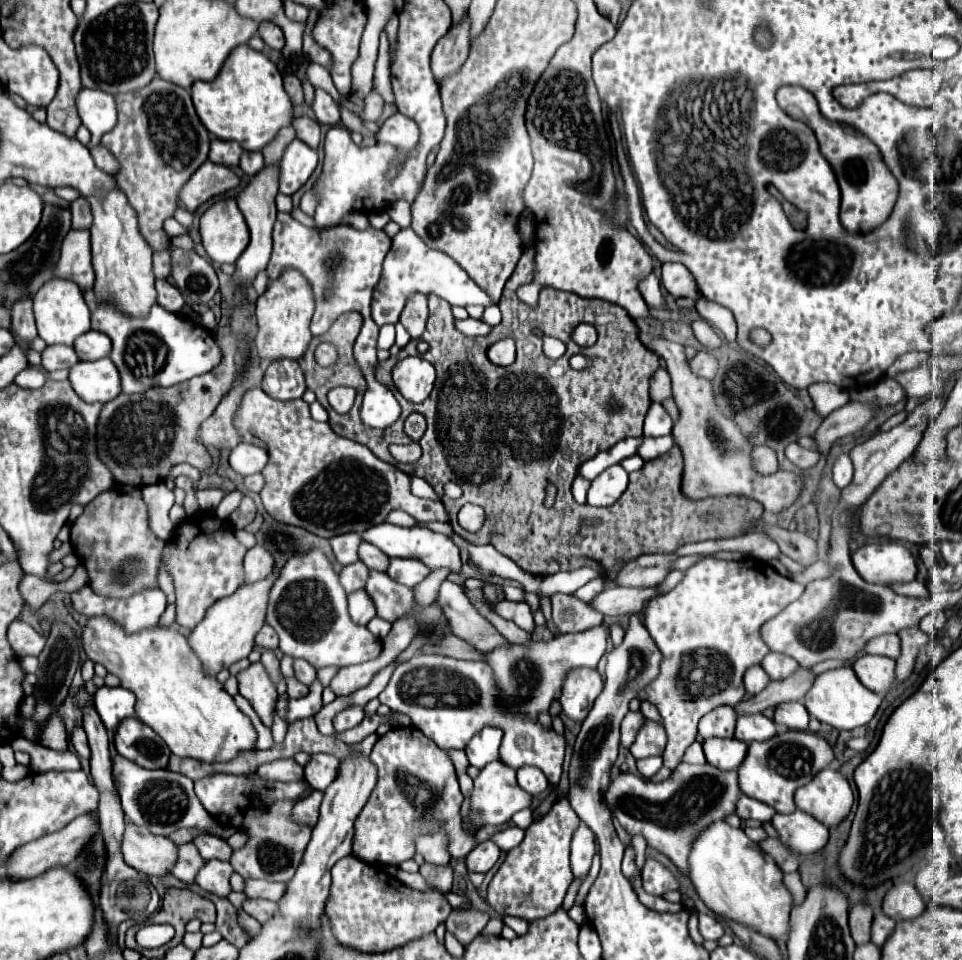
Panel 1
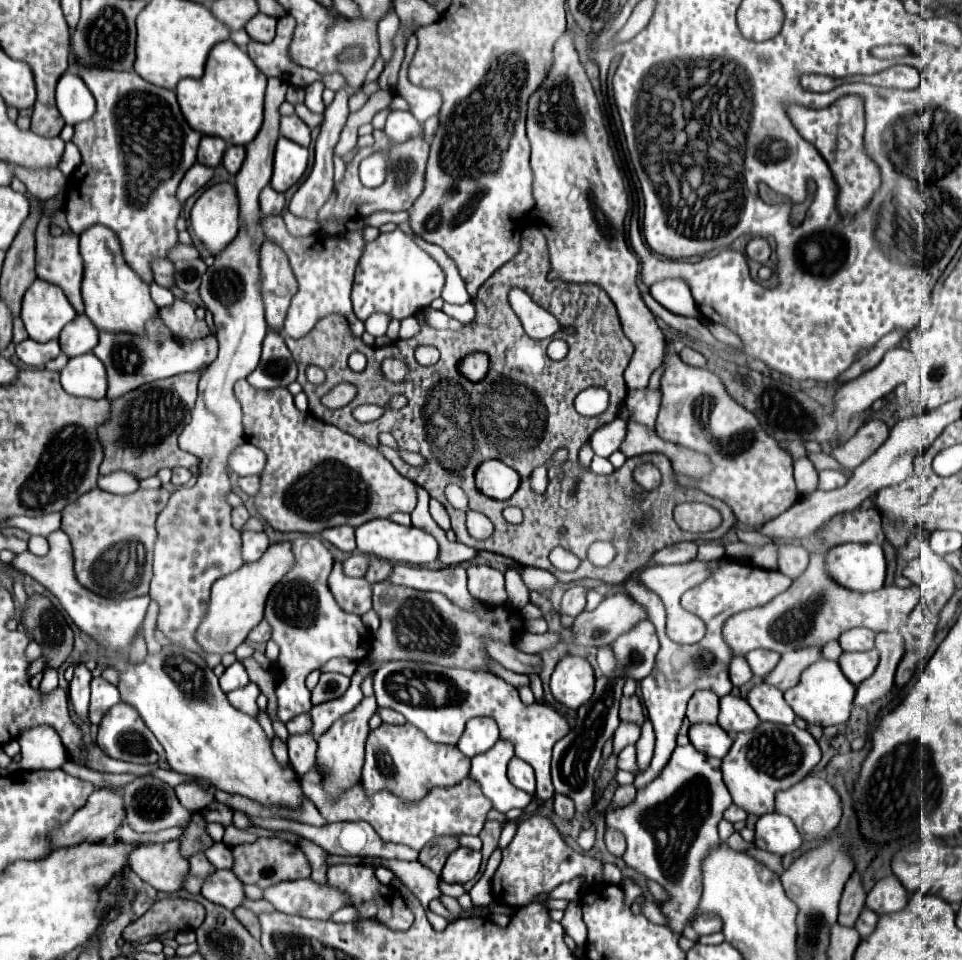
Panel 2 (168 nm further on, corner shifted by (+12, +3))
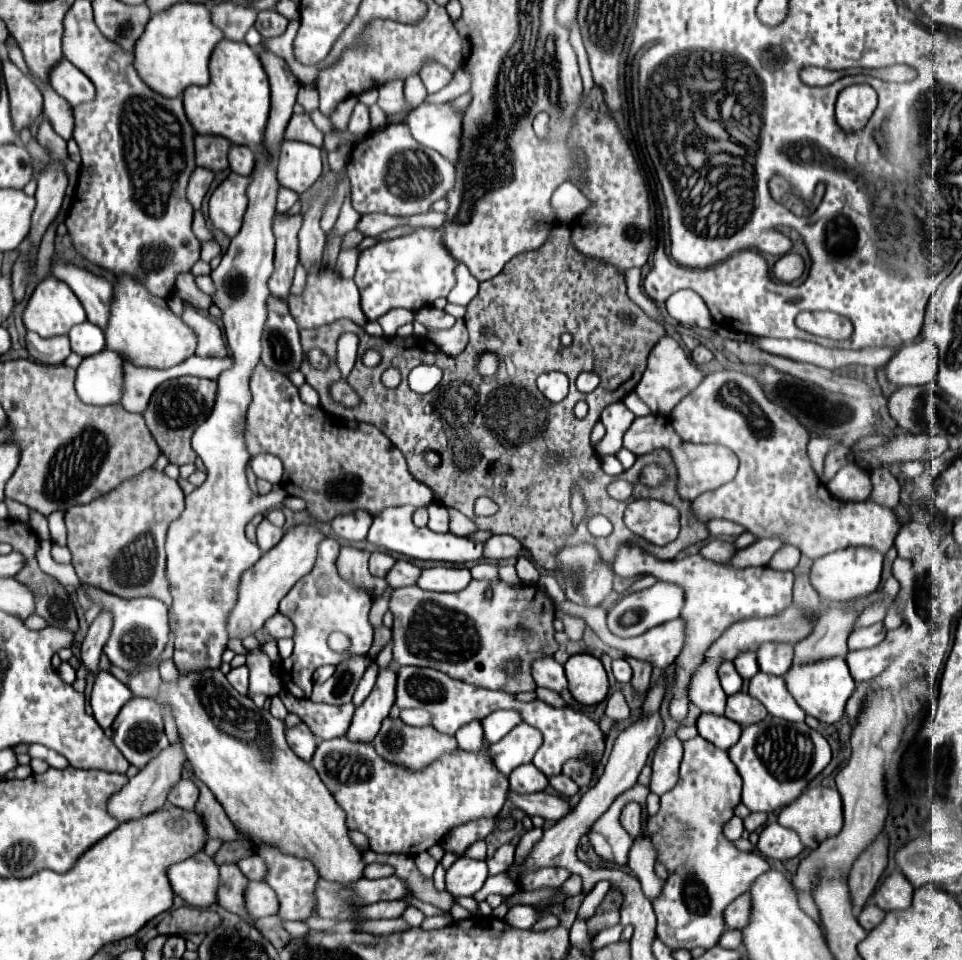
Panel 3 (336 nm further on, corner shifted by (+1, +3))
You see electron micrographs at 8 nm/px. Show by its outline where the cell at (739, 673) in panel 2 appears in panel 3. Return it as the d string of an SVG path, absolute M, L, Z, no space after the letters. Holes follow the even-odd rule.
M742 652L742 656L738 656L734 660L734 666L744 680L750 680L752 676L756 676L760 672L758 662L756 662L756 652Z

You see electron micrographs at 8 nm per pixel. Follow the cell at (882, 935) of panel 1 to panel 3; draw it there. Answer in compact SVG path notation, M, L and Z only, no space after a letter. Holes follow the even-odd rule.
M868 904L868 906L860 912L858 922L860 922L860 926L862 926L866 932L870 932L872 928L876 928L876 926L884 920L884 916L886 916L886 912L884 912L882 908L878 908L876 904Z

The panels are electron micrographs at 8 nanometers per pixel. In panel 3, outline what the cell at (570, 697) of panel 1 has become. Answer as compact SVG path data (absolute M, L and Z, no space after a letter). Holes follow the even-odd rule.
M574 654L564 664L568 690L576 702L596 706L608 696L608 678L602 662L592 654Z

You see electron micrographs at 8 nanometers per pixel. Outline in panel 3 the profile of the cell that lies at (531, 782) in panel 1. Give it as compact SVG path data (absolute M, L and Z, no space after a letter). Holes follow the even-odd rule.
M524 764L518 766L510 778L510 788L516 792L542 792L548 786L548 778L534 766L534 764Z

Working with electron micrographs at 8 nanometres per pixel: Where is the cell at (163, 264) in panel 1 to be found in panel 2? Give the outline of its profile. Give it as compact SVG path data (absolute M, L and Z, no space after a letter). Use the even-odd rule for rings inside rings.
M153 260L151 264L153 274L155 274L155 282L163 288L173 288L175 286L175 266L169 260Z

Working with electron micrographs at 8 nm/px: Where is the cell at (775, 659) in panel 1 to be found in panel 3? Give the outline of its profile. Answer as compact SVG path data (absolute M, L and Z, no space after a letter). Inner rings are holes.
M766 642L758 648L758 666L766 674L784 676L792 666L792 646L790 644L774 644Z

